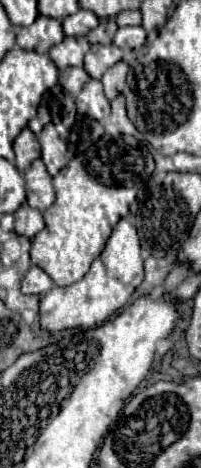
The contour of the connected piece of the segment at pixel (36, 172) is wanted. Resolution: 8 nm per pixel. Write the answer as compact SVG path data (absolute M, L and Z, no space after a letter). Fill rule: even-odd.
M41 159L33 161L33 165L25 171L26 201L30 207L45 211L55 201L55 189L51 185L51 175L45 169Z

